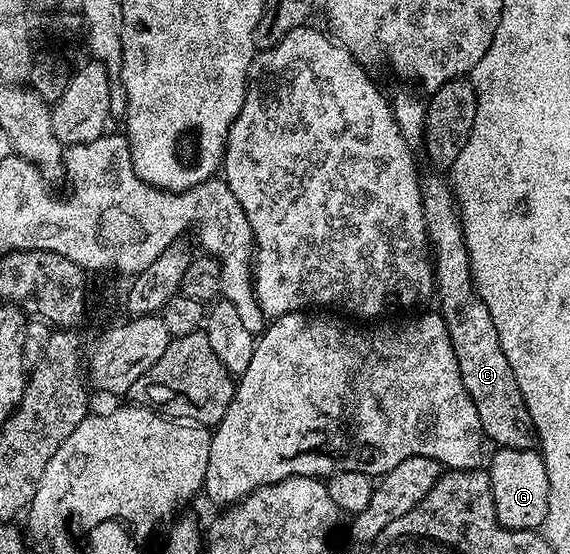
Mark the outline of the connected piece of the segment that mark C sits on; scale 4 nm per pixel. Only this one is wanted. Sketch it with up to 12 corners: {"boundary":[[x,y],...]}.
{"boundary":[[420,176],[434,286],[484,438],[538,442],[446,176]]}

